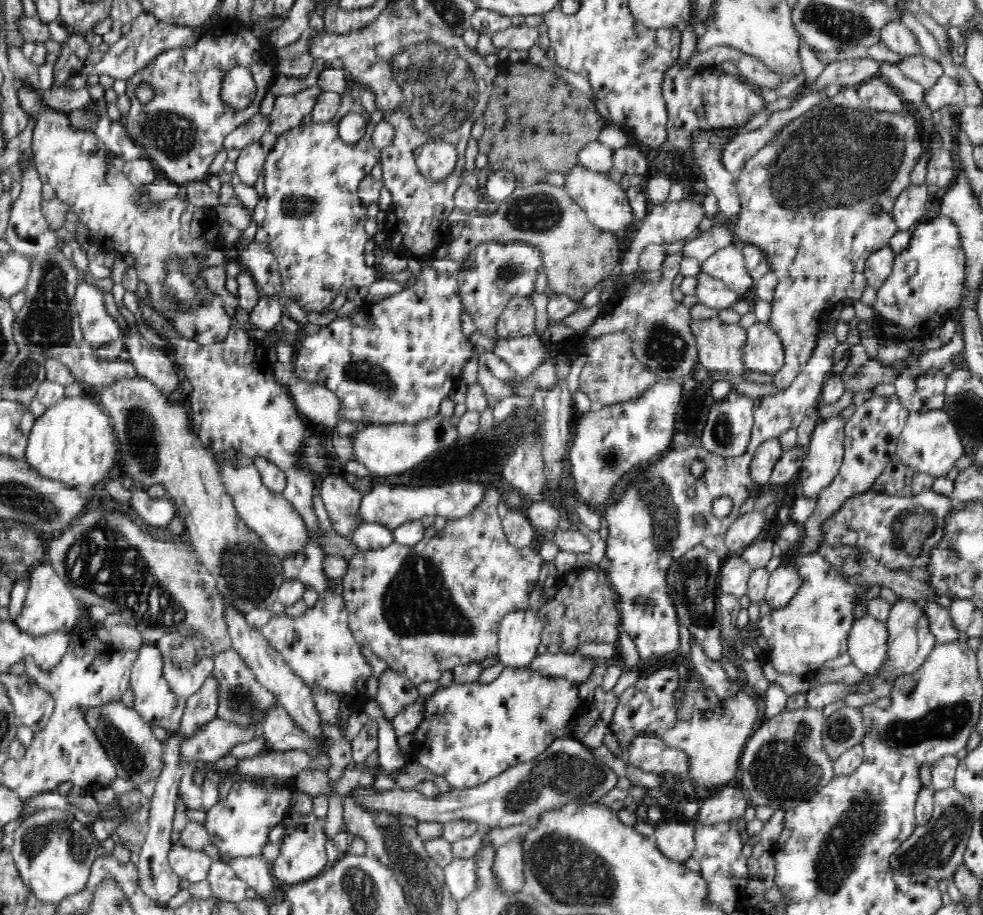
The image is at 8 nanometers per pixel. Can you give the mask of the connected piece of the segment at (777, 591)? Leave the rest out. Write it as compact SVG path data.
M795 561L777 567L770 573L765 600L771 609L786 606L798 592L801 585L801 575Z

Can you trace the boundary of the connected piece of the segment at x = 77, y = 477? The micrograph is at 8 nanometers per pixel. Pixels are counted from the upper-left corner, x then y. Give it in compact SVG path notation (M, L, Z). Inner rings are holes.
M86 392L78 397L64 397L35 418L24 459L45 478L75 489L89 489L100 486L110 470L116 471L118 452L109 415L97 399Z

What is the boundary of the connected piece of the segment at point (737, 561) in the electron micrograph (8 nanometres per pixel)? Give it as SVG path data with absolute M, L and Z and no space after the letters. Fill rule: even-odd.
M727 556L720 567L718 590L733 594L744 601L748 588L747 582L752 571L752 567L741 556Z

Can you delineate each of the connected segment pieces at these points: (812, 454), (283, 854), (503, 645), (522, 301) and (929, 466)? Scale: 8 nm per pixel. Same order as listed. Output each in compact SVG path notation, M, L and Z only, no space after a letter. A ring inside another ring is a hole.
M838 414L830 416L829 419L820 420L811 433L809 448L806 449L801 461L801 469L799 470L798 480L800 482L799 495L804 497L813 497L825 490L838 474L840 466L842 466L843 456L845 453L844 417Z
M314 816L283 838L280 853L271 873L287 884L295 885L318 876L328 864L324 844L328 837Z
M516 610L502 617L499 628L498 656L508 667L528 667L537 655L544 623L536 612Z
M514 296L496 322L496 330L500 338L528 337L535 332L534 319L536 309L530 297Z
M942 409L910 411L906 424L898 438L895 457L906 466L934 478L945 476L954 468L956 460L964 453L962 441L950 416Z

